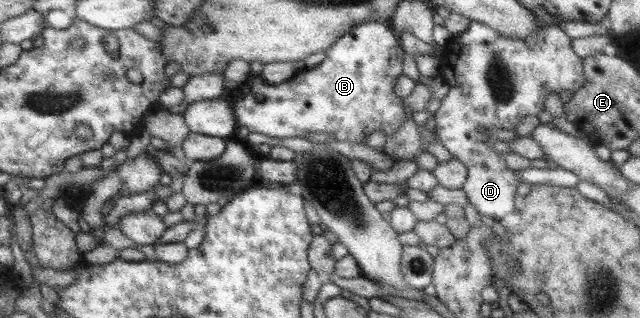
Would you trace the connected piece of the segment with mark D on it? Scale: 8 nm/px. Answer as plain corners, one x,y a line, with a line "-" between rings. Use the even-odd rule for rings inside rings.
470,20
463,32
454,34
452,42
442,47
441,61
452,70
451,80
454,80
454,85
448,85
446,97
440,100
440,106
433,113
436,124
433,131
440,143
450,152
450,156
466,166
466,179
461,189
480,216
488,216
492,220
506,220
506,216
514,210
516,187
522,182
518,171
508,169
504,165
502,155
494,152
494,139
487,134
487,130
502,127
512,131
513,125
524,116
537,117
539,111
544,110
546,94
567,89
573,93
582,86
583,65
581,59
570,49
571,40
559,26
542,21
538,21
538,30
534,36
520,40
506,38
494,28

